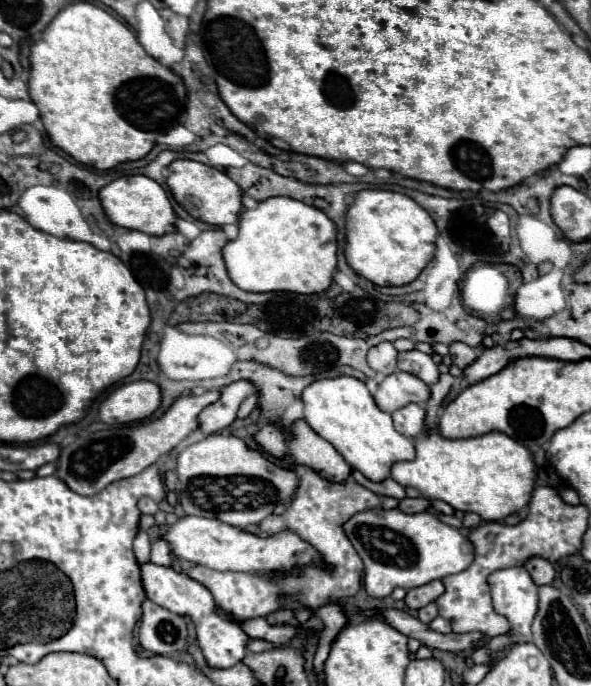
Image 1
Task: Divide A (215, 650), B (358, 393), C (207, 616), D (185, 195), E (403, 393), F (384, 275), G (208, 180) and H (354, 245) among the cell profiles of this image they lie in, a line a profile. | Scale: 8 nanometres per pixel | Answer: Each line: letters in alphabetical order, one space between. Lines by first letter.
A C
B
D G
E
F H

